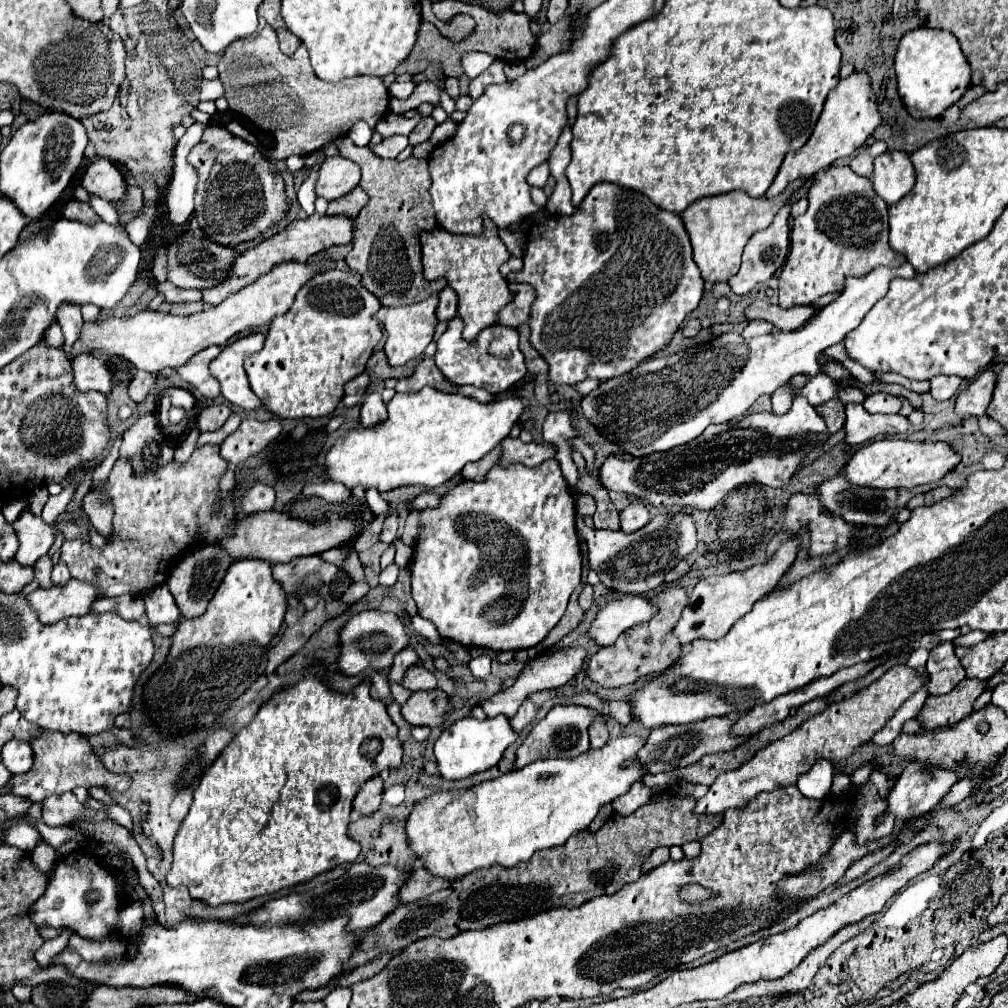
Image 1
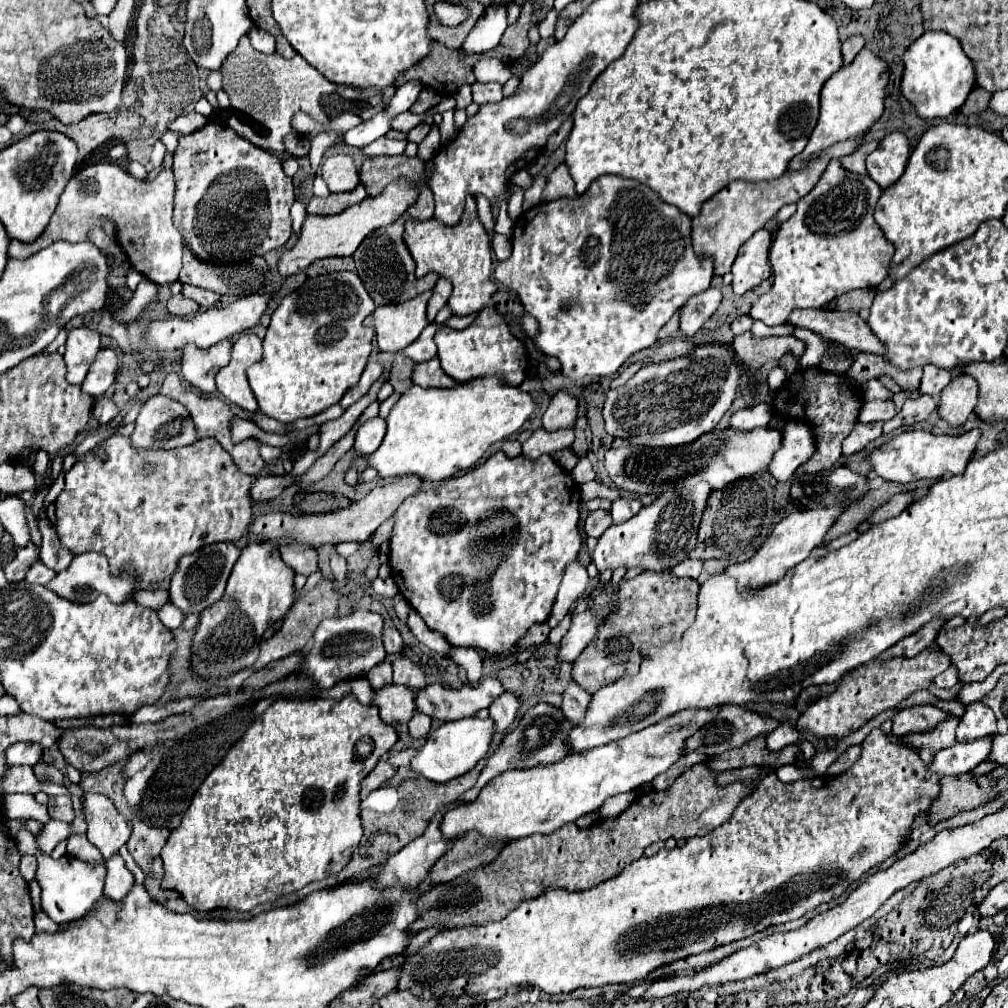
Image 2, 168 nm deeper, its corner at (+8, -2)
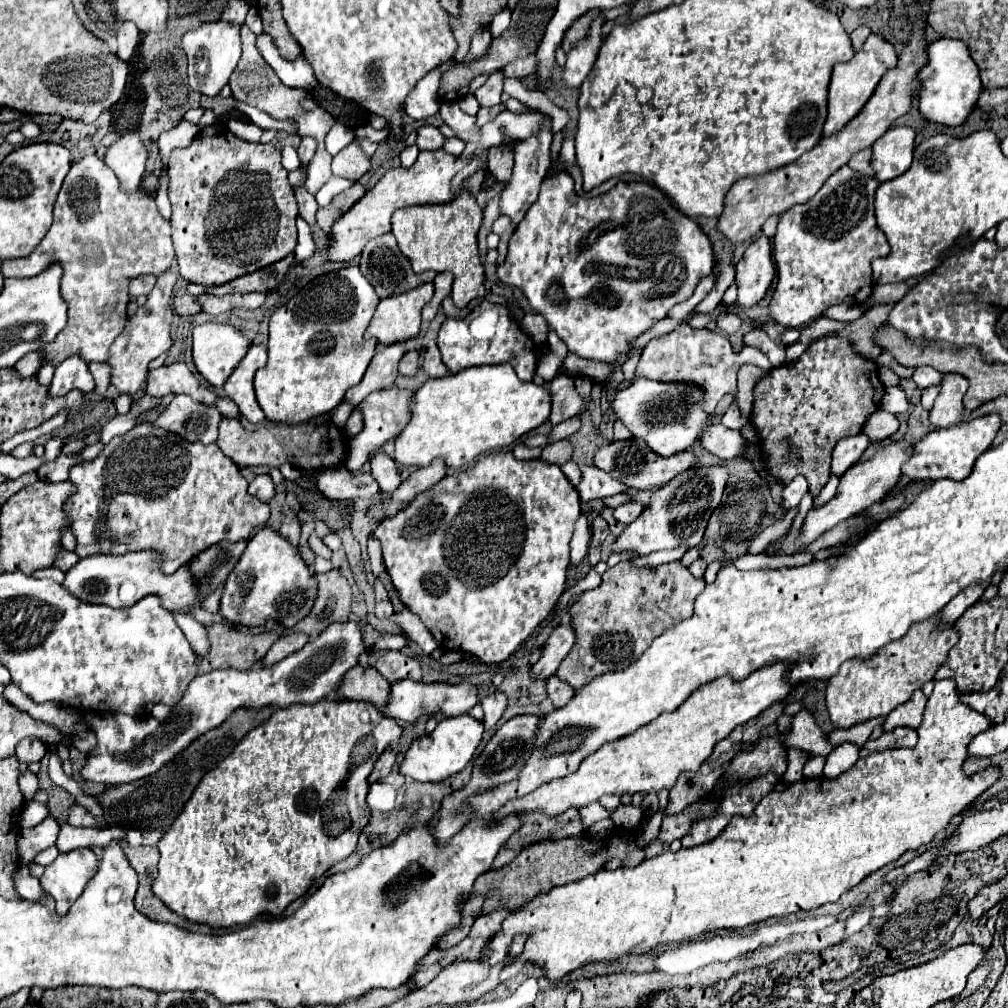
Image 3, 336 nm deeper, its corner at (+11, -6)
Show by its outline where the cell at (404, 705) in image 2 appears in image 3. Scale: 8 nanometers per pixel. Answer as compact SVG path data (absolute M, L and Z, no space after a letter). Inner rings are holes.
M354 666L348 670L336 688L336 694L346 700L364 700L372 702L376 708L382 708L390 696L390 682L378 674L374 666Z

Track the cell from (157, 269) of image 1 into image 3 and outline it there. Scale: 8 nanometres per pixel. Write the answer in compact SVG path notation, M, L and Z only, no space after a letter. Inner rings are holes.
M90 156L80 158L70 166L70 172L64 178L62 190L54 204L54 224L50 232L44 236L44 240L28 258L4 260L2 274L4 278L8 276L26 278L44 272L52 264L58 264L64 270L60 278L60 292L64 302L68 304L68 326L52 342L40 346L38 352L42 356L42 364L50 362L52 366L58 366L60 362L64 362L74 354L82 356L86 362L106 362L110 358L112 342L124 332L128 320L126 316L126 306L130 302L128 280L142 274L160 276L174 264L170 222L160 216L156 202L150 194L122 192L118 178L100 158L90 158Z

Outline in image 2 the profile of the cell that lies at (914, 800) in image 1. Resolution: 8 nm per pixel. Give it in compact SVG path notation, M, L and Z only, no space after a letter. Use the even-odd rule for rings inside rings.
M985 736L985 738L977 738L973 742L955 744L955 746L939 750L933 756L933 760L927 764L927 778L931 778L933 774L937 774L939 778L961 776L961 774L973 770L991 752L991 740L993 740L991 736Z

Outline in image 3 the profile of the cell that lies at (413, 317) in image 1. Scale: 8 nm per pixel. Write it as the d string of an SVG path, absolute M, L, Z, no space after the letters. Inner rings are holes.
M428 282L416 290L380 300L368 328L370 336L378 338L378 342L384 346L416 338L420 330L420 310L430 302L432 294L434 284Z

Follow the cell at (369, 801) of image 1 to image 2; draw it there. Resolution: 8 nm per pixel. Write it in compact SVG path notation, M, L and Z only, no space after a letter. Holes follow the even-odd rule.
M381 760L381 762L373 768L373 772L361 782L361 800L365 800L365 798L369 796L369 792L377 790L377 788L383 786L387 780L391 780L393 774L395 774L395 770L393 770L385 760Z

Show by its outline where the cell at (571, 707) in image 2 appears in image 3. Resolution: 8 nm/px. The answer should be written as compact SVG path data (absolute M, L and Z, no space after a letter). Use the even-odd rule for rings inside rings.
M550 676L548 682L546 682L546 692L548 692L548 698L552 700L554 708L560 708L568 702L568 698L574 696L574 688L568 686L566 682L562 682L560 678L556 676Z

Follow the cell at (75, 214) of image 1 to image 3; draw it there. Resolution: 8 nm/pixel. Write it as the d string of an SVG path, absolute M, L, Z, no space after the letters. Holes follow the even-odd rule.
M138 276L138 278L134 278L134 280L130 280L130 296L138 298L140 294L148 294L154 284L156 284L154 276Z

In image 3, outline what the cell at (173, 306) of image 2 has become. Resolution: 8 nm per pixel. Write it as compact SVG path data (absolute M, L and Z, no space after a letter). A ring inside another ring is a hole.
M184 286L176 290L174 294L174 310L176 314L180 316L192 316L192 314L198 314L202 312L202 306L198 302L198 296L192 296Z

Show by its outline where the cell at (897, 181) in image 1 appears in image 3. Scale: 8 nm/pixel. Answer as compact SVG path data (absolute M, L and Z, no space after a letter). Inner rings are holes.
M894 126L880 136L872 146L872 168L880 182L898 178L904 174L914 156L916 132L908 126Z

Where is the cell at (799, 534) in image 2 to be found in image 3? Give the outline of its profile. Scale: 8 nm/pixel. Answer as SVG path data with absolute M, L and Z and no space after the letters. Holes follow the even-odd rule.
M904 440L892 442L890 446L878 450L872 458L856 462L854 466L850 466L846 470L846 474L840 480L838 492L836 496L822 508L818 510L810 510L806 516L806 522L802 526L802 536L798 538L798 544L810 544L812 540L816 540L820 534L824 534L826 530L834 528L838 522L866 510L868 506L872 506L874 502L880 502L902 478L902 464L914 454L914 444L908 444Z

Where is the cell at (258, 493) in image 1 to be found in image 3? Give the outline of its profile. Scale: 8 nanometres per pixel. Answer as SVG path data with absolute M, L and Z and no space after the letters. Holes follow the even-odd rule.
M268 474L256 476L250 484L248 484L248 494L262 500L262 502L270 502L270 498L274 496L274 482Z

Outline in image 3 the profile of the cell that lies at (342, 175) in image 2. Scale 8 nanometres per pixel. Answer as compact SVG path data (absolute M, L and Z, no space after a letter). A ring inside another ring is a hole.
M356 140L348 144L344 150L340 150L332 160L332 172L344 178L360 180L366 172L370 172L370 168L372 168L372 158L364 154L364 150L358 146Z

